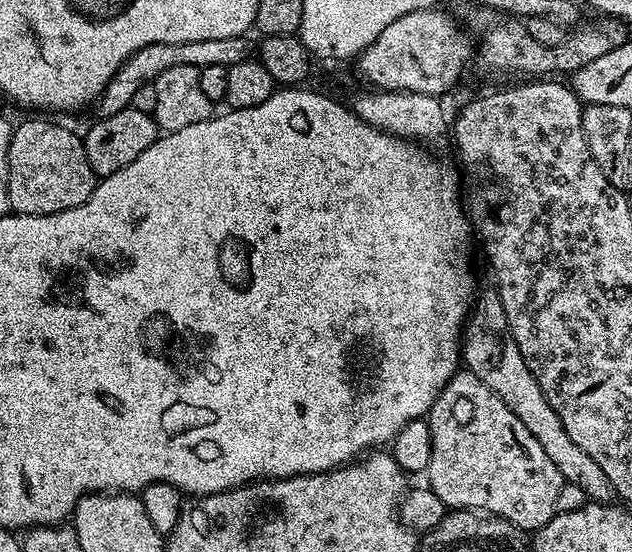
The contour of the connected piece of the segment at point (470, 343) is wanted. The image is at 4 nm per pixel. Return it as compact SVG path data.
M498 290L483 291L480 295L478 292L463 328L461 359L466 370L473 372L485 385L489 385L489 389L493 389L493 393L497 393L497 397L501 397L501 401L505 401L505 405L509 405L509 409L517 413L525 429L529 429L529 433L537 437L549 461L557 465L557 473L561 473L564 483L577 485L591 501L610 503L616 498L613 485L609 477L605 477L601 465L597 465L597 461L593 461L593 457L589 457L589 453L585 453L585 449L578 447L573 437L565 433L565 425L561 425L557 409L553 409L553 405L545 401L545 393L541 393L537 377L533 377L529 365L525 365L525 357L521 357L517 341L507 330L507 314L501 305Z

